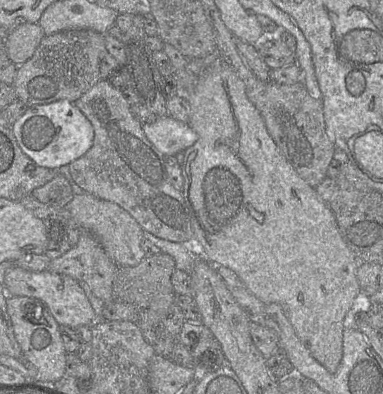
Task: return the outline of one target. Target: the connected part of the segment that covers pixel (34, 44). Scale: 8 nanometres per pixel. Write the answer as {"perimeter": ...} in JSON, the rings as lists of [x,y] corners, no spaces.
{"perimeter":[[[20,22],[4,40],[8,59],[19,66],[29,60],[46,34],[38,23]]]}

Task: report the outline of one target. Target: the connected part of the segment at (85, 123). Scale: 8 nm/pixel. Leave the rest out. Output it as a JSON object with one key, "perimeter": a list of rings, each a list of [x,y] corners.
{"perimeter":[[[68,100],[30,106],[11,126],[22,151],[37,165],[59,169],[82,157],[92,146],[94,129],[91,122]]]}

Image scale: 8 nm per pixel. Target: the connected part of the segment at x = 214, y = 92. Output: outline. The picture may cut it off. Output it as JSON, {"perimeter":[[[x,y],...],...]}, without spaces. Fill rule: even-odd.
{"perimeter":[[[219,54],[218,58],[200,74],[193,93],[183,96],[187,96],[190,105],[188,123],[198,134],[197,141],[183,152],[183,163],[181,164],[184,178],[182,195],[192,216],[193,247],[213,265],[224,266],[233,270],[248,290],[264,304],[279,304],[292,324],[297,336],[310,351],[311,355],[330,373],[336,372],[343,356],[344,320],[352,309],[355,299],[362,291],[356,276],[360,261],[344,242],[333,212],[329,205],[319,198],[315,188],[302,179],[283,156],[279,147],[268,133],[261,114],[248,99],[244,82]]]}

